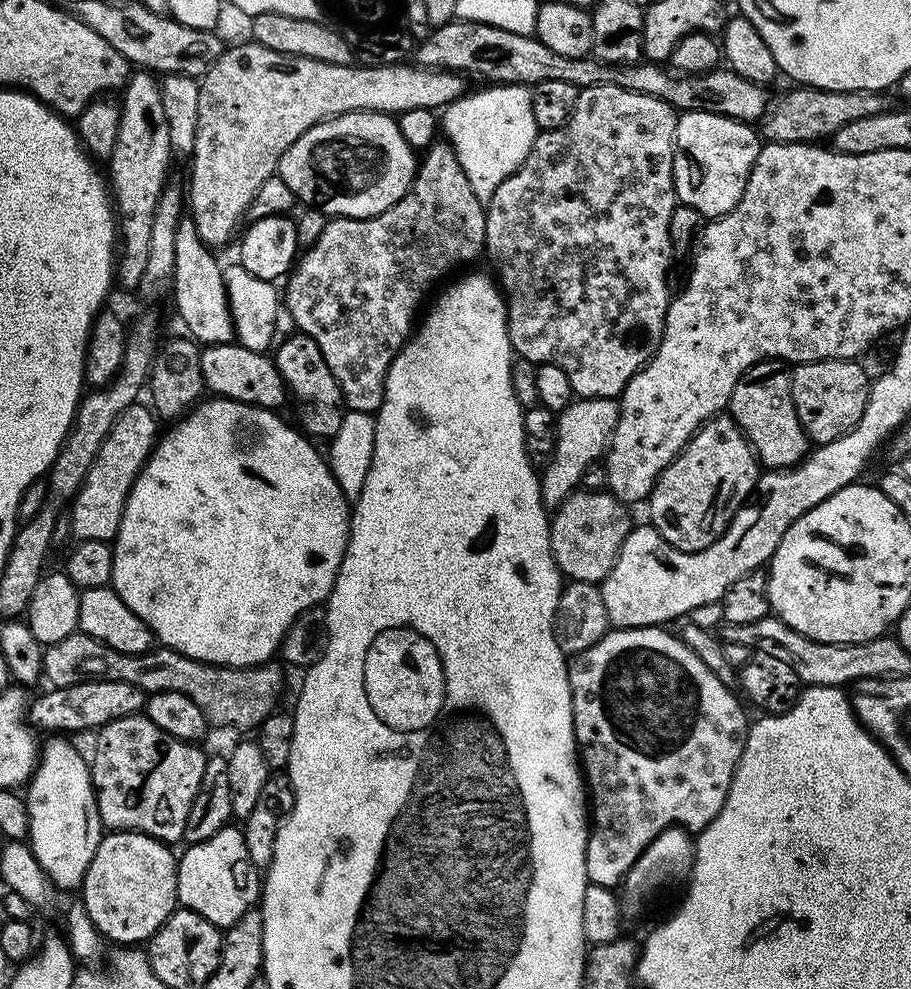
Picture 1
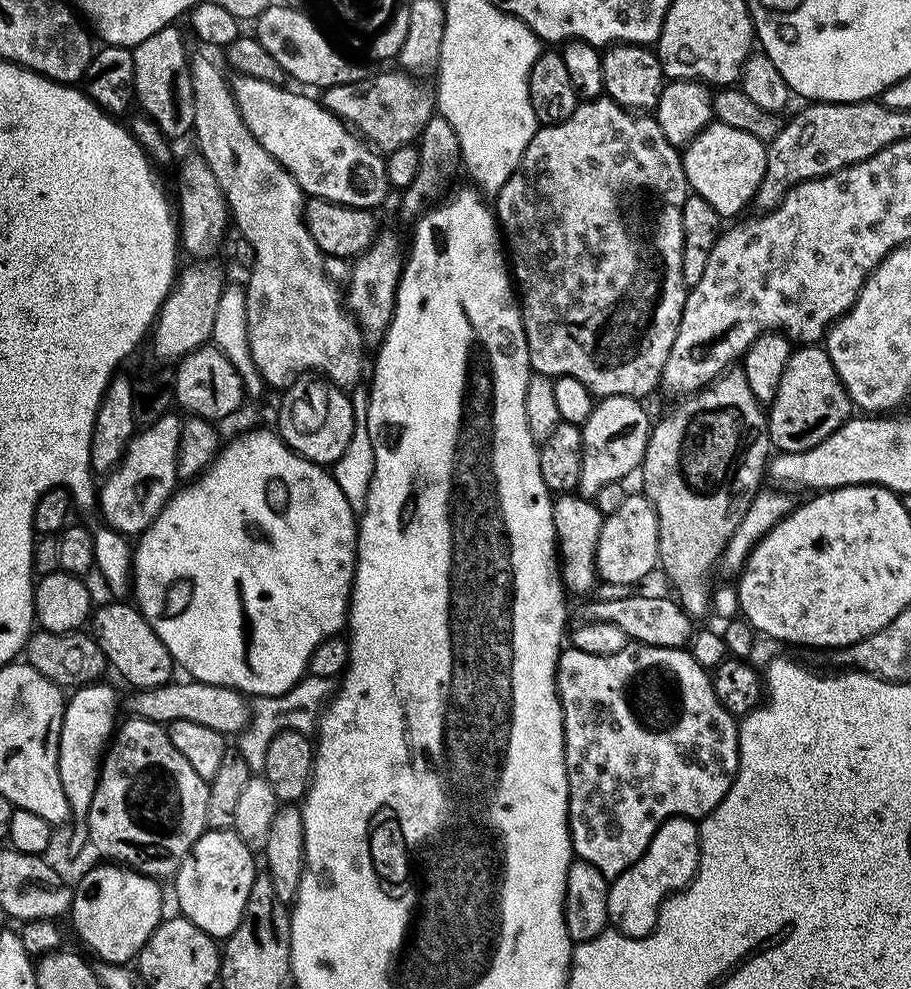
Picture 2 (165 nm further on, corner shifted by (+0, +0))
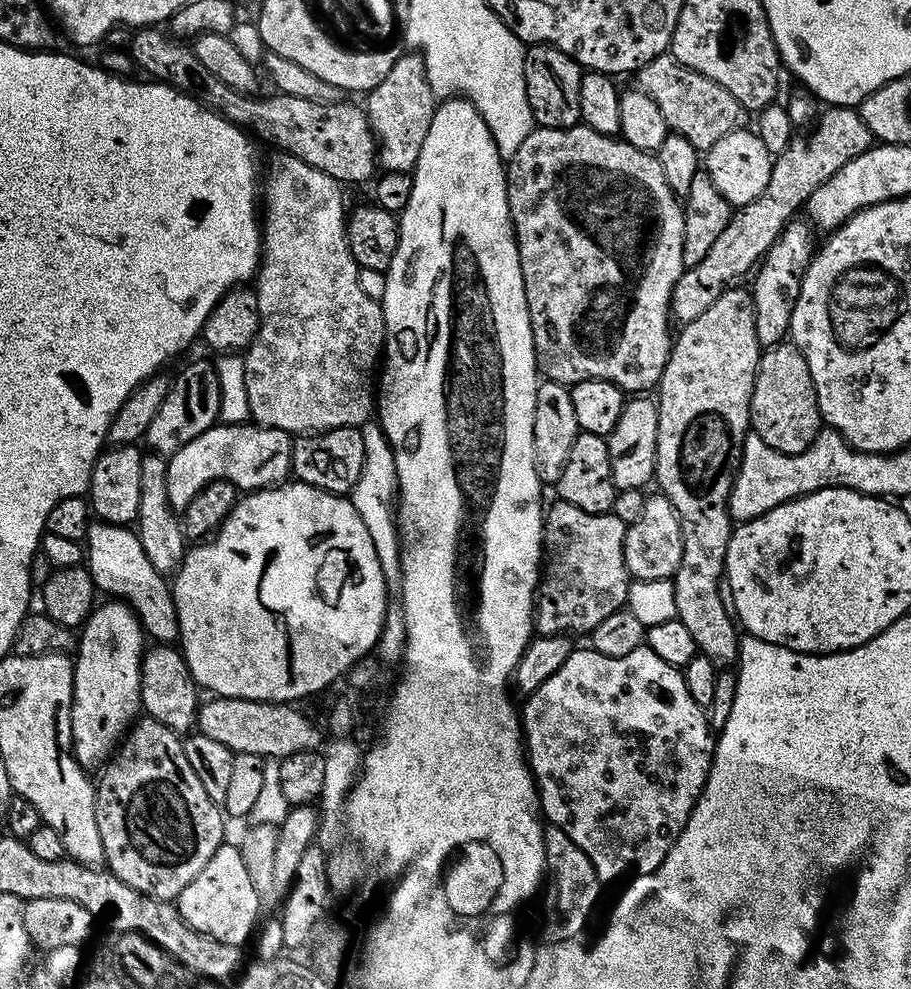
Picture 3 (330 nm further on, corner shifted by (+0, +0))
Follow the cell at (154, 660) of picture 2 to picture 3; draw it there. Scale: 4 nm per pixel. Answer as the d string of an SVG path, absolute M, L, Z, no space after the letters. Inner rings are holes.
M153 643L140 657L140 708L151 719L177 734L193 731L198 711L198 685L192 679L184 653L171 644Z

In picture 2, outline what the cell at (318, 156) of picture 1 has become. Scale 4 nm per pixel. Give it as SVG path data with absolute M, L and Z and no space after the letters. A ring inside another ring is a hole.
M233 75L230 80L232 96L236 99L242 122L254 134L254 138L283 166L298 182L298 186L309 197L317 196L330 202L345 204L351 208L376 210L390 192L384 169L385 157L377 152L367 140L353 132L343 120L324 107L319 99L311 100L300 92L291 92L288 86L262 82L262 78Z

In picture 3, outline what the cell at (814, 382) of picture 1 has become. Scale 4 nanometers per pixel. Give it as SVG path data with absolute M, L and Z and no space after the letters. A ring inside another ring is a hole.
M781 342L773 348L761 351L750 398L750 428L755 435L762 438L762 442L766 442L766 446L782 454L802 454L802 450L809 448L822 430L818 398L814 394L814 382L810 378L810 366L806 366L806 358L802 358L795 344Z

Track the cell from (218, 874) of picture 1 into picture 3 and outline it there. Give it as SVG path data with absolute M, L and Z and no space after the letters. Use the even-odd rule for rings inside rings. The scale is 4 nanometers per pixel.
M225 842L218 846L218 850L214 850L210 862L206 862L206 866L198 870L194 882L190 882L186 890L182 890L174 903L182 918L190 926L194 926L194 930L210 934L210 938L218 938L218 942L244 946L251 936L253 939L261 919L260 896L261 889L250 882L250 874L242 863L239 847L235 843Z

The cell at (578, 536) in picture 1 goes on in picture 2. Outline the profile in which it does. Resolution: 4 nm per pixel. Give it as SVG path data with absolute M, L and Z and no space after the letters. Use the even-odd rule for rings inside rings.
M630 494L619 510L605 516L604 525L598 534L596 547L596 574L608 584L636 584L652 571L657 571L660 562L658 550L658 514L643 494Z

